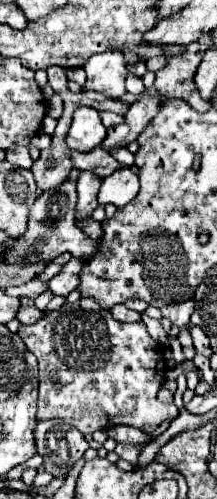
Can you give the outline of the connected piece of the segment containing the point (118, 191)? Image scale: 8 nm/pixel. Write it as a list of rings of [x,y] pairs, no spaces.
[[[131,167],[117,169],[113,175],[103,179],[103,187],[99,189],[99,203],[113,203],[117,207],[127,205],[139,193],[139,177]]]

